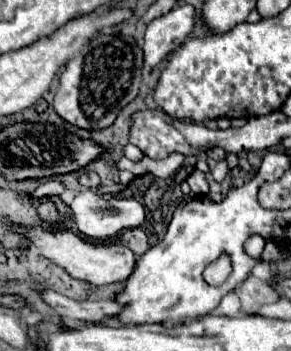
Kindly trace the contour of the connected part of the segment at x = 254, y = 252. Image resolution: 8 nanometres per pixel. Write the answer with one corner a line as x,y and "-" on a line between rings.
259,234
249,236
247,242
243,244
243,248
245,248
245,252
247,252
251,258
255,258
257,262
263,262
263,260
261,260
261,252
263,252
263,248
265,248
265,238
263,238
263,236
259,236

